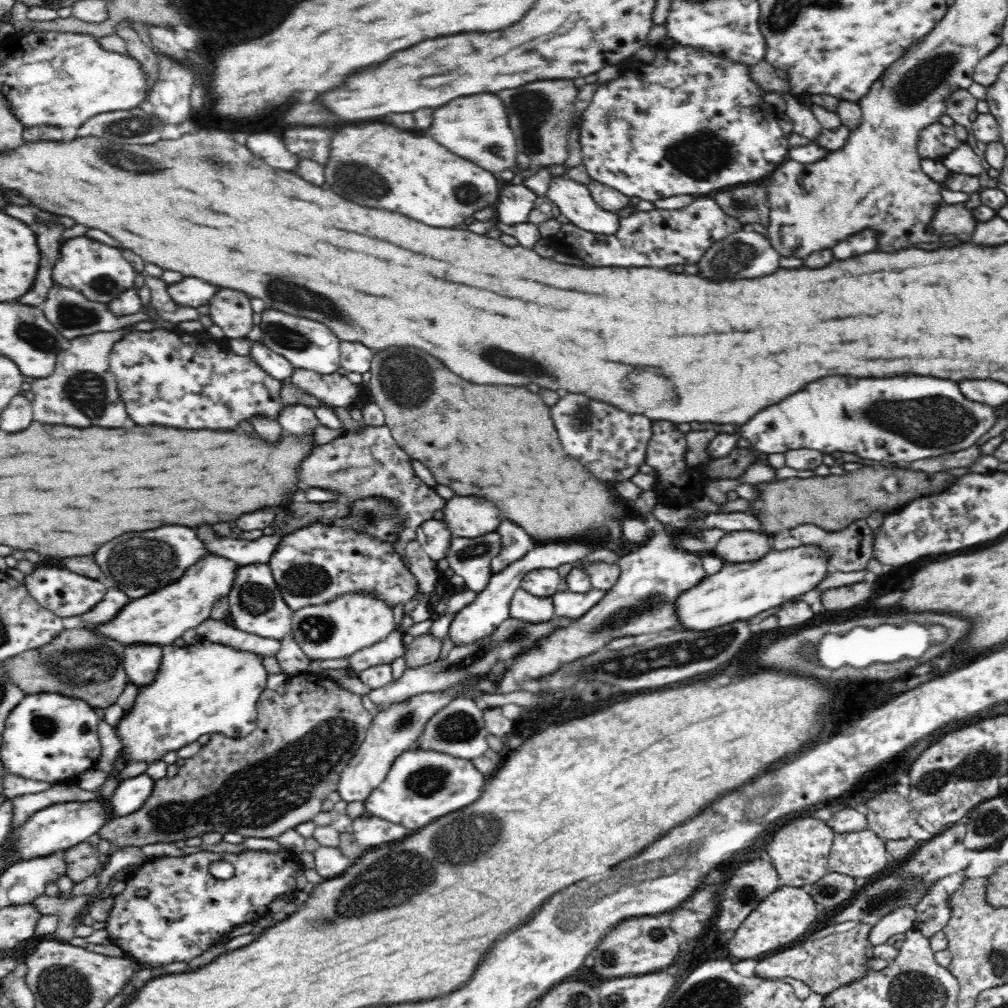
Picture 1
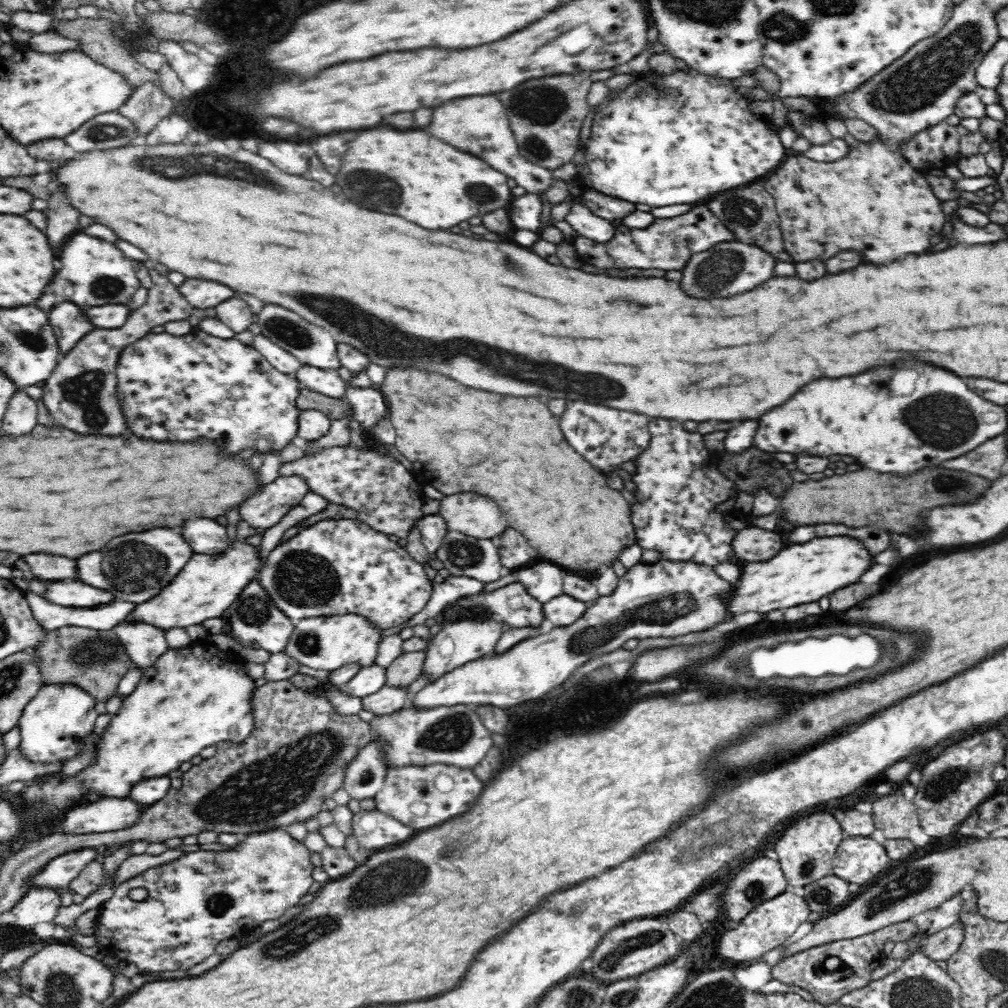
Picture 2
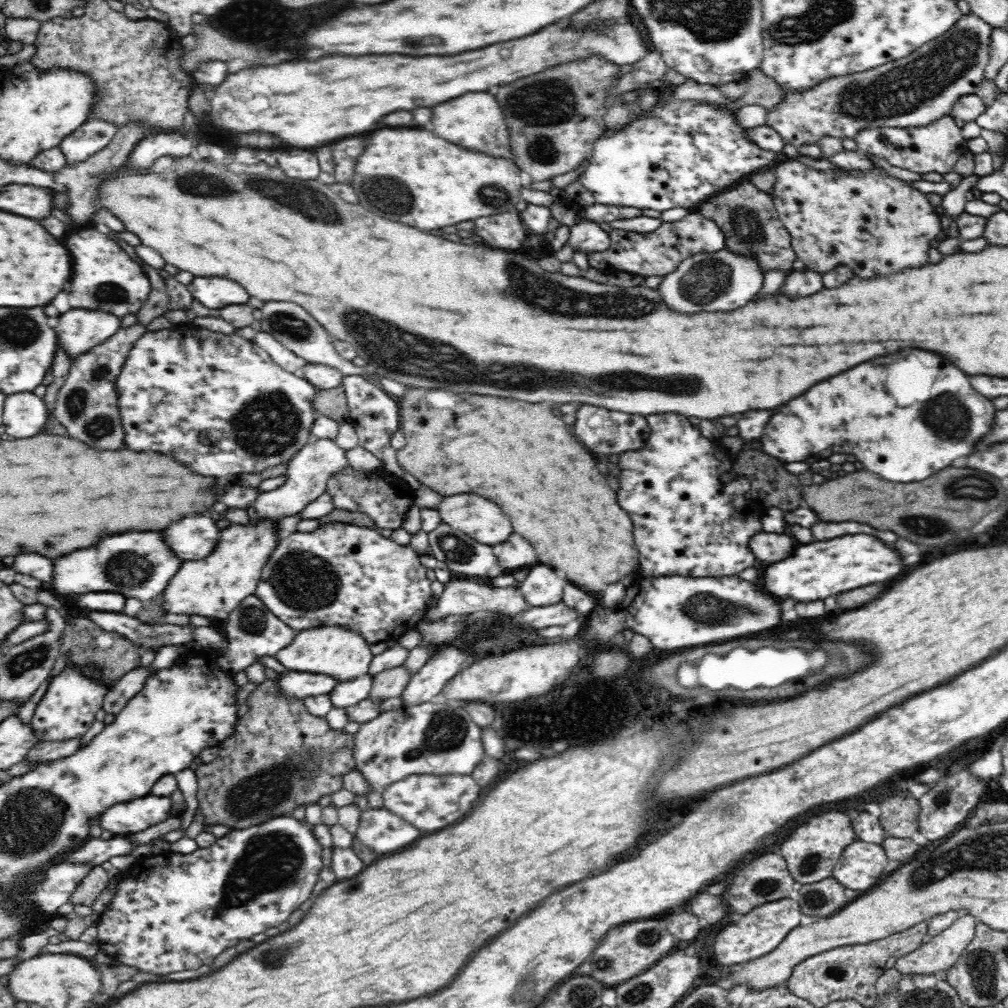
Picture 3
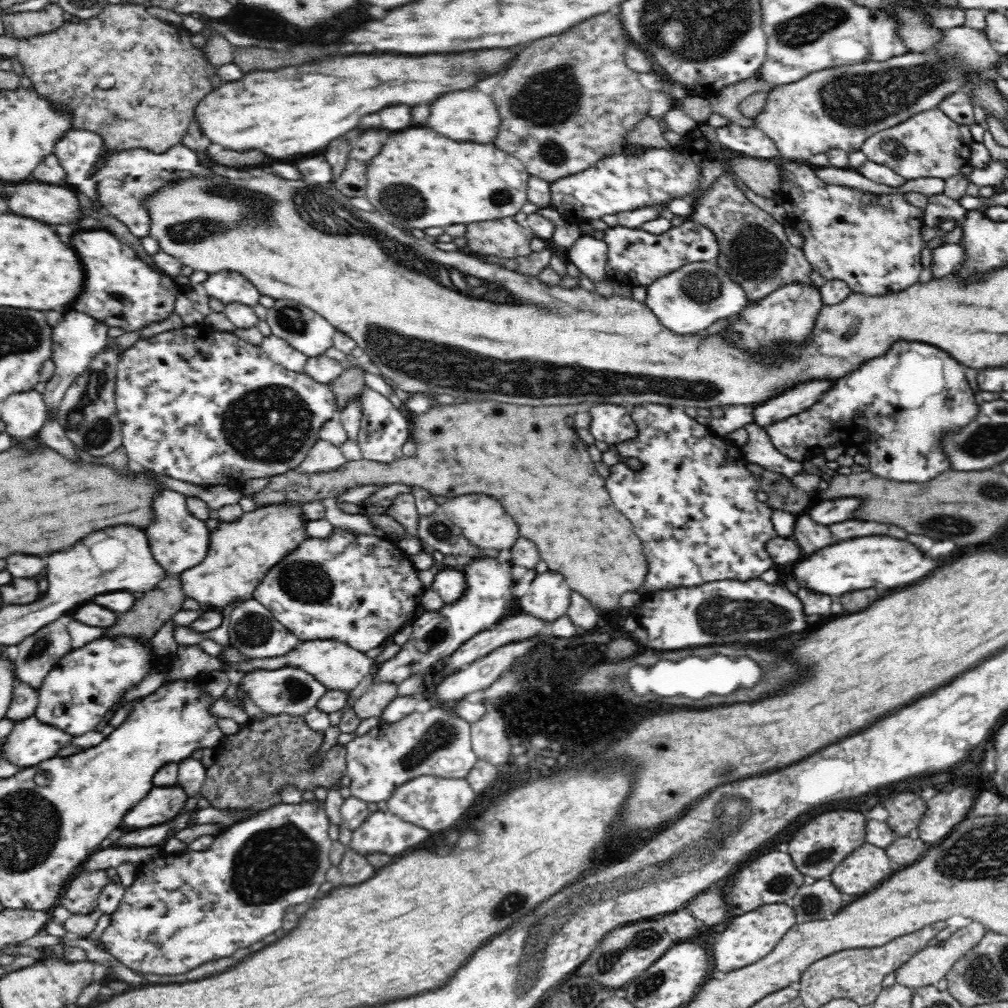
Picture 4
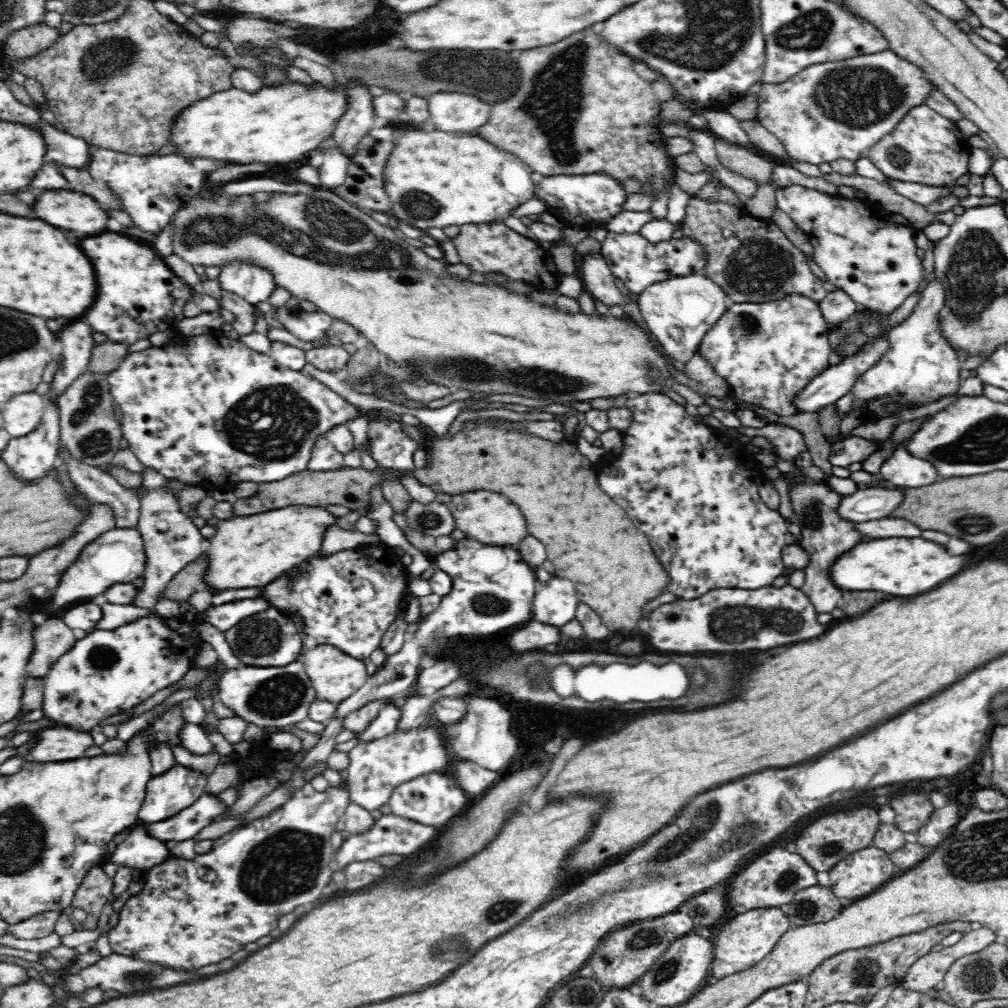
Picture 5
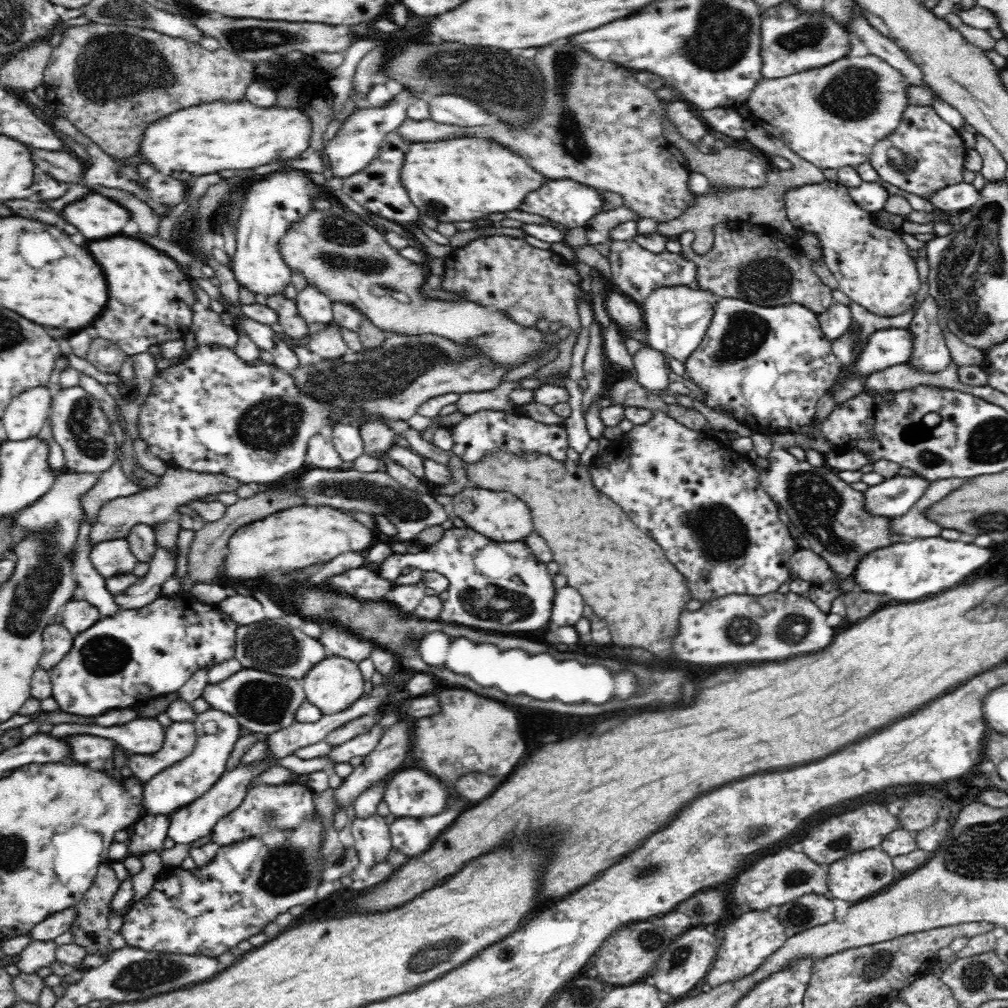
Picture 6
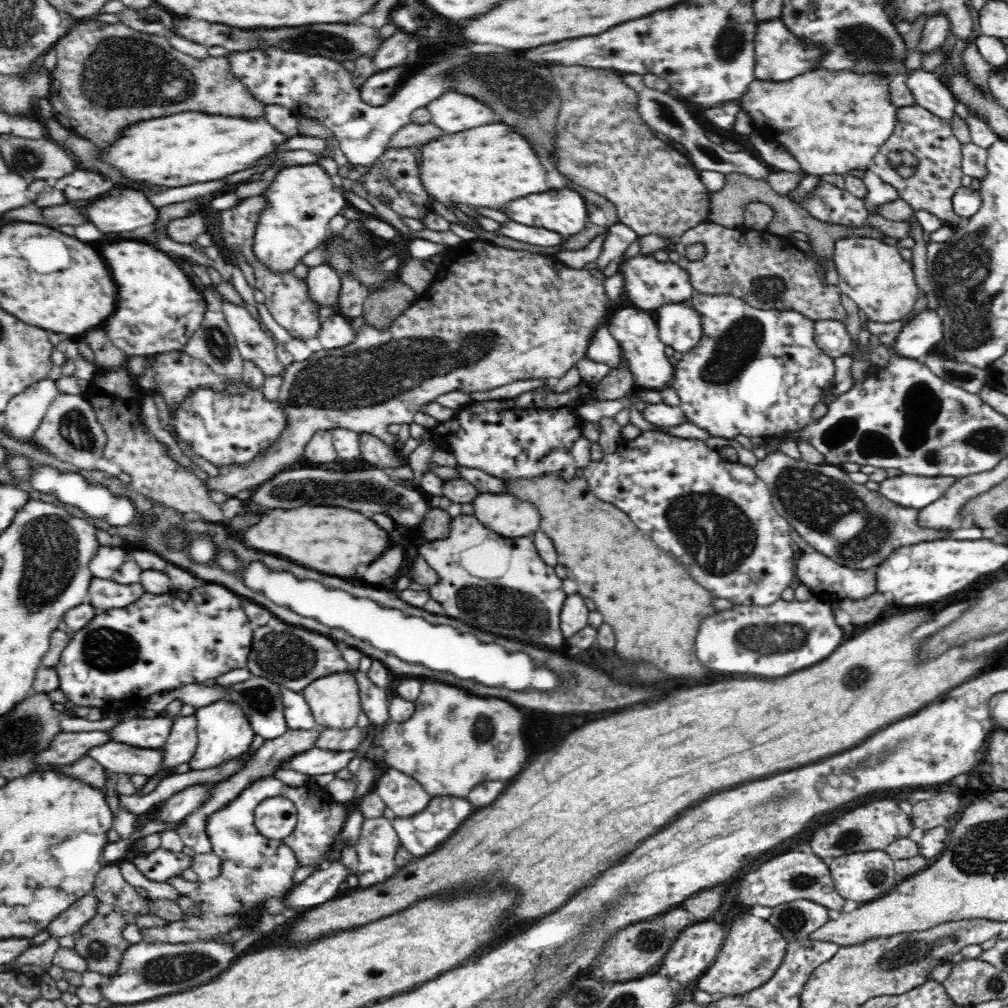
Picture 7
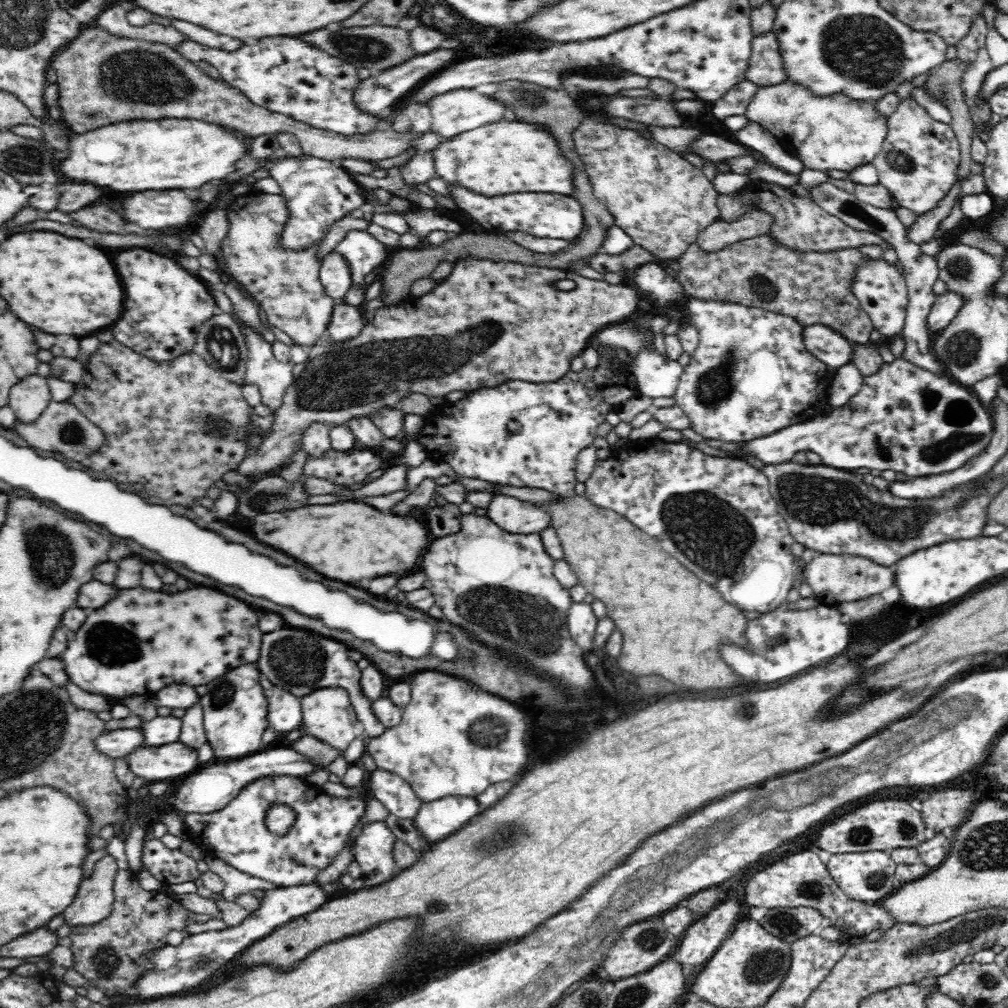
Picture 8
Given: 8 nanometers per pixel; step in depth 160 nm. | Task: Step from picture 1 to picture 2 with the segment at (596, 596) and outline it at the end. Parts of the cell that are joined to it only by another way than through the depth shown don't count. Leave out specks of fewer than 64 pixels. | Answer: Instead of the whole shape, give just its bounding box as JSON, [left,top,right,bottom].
[542,594,590,627]

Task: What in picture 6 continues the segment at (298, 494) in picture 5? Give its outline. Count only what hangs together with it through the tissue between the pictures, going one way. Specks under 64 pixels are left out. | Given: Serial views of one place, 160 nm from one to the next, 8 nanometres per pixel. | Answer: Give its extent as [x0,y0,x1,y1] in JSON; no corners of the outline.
[187,489,304,583]

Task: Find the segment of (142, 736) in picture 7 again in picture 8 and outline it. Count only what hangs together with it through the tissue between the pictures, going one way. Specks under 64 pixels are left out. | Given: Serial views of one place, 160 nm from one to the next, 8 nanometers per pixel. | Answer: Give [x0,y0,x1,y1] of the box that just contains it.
[141,715,182,747]

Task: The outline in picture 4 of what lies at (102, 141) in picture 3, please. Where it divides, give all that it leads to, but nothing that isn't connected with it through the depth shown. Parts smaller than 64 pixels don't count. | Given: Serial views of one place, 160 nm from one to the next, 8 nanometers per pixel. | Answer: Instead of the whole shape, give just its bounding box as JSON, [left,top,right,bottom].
[53,129,107,204]

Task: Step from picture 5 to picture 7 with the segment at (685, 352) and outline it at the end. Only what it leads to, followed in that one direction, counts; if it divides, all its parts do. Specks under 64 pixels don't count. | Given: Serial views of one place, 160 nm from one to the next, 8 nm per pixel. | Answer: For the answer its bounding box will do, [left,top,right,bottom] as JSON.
[654,302,702,352]

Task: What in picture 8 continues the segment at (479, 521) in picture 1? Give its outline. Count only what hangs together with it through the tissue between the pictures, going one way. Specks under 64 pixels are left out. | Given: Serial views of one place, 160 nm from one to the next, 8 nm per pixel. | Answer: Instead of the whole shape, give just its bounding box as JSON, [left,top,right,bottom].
[488,495,550,534]

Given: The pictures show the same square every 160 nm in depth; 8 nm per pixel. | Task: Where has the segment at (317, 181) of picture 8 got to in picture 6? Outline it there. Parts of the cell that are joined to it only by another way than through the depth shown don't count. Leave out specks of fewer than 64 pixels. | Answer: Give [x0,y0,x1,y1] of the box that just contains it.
[231,168,324,297]

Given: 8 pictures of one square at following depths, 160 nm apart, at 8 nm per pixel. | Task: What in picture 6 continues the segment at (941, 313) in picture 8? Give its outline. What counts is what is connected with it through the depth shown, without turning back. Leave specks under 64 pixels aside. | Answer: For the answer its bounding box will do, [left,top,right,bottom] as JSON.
[855,328,915,374]

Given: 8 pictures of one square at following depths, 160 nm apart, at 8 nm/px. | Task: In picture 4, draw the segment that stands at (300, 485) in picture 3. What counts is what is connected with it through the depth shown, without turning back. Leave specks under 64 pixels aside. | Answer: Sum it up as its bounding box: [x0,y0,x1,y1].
[298,438,347,474]

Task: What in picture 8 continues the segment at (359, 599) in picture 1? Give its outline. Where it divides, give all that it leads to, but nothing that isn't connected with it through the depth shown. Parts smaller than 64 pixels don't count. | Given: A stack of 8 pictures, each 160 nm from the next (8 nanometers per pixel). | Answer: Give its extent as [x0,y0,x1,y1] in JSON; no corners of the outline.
[300,687,360,752]

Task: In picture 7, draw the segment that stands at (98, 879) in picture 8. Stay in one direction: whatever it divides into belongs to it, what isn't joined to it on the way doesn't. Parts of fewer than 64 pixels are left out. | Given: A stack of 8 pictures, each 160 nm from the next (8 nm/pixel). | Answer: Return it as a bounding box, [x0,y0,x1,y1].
[48,892,98,937]

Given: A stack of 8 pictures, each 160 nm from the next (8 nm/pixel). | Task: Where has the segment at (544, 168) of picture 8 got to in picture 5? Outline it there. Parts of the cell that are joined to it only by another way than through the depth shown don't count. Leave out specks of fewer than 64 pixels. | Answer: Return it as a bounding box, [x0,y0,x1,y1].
[383,130,536,232]

